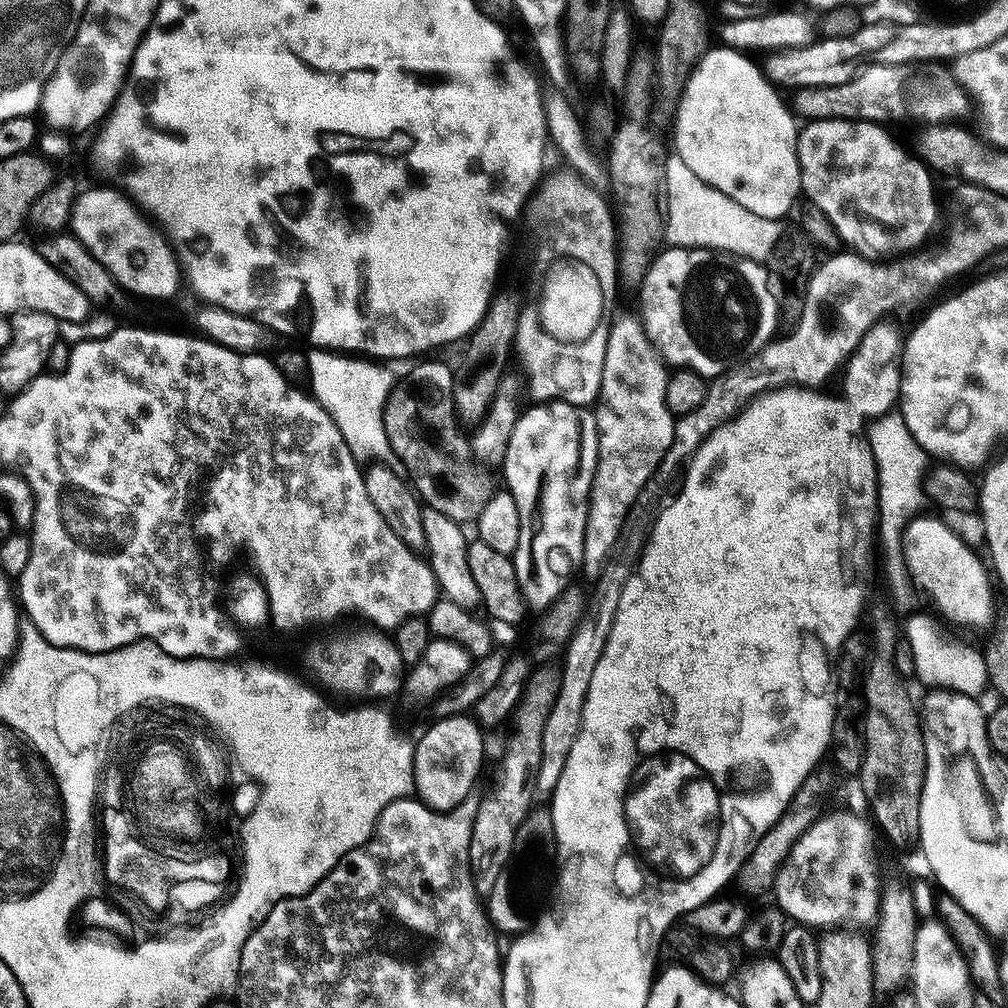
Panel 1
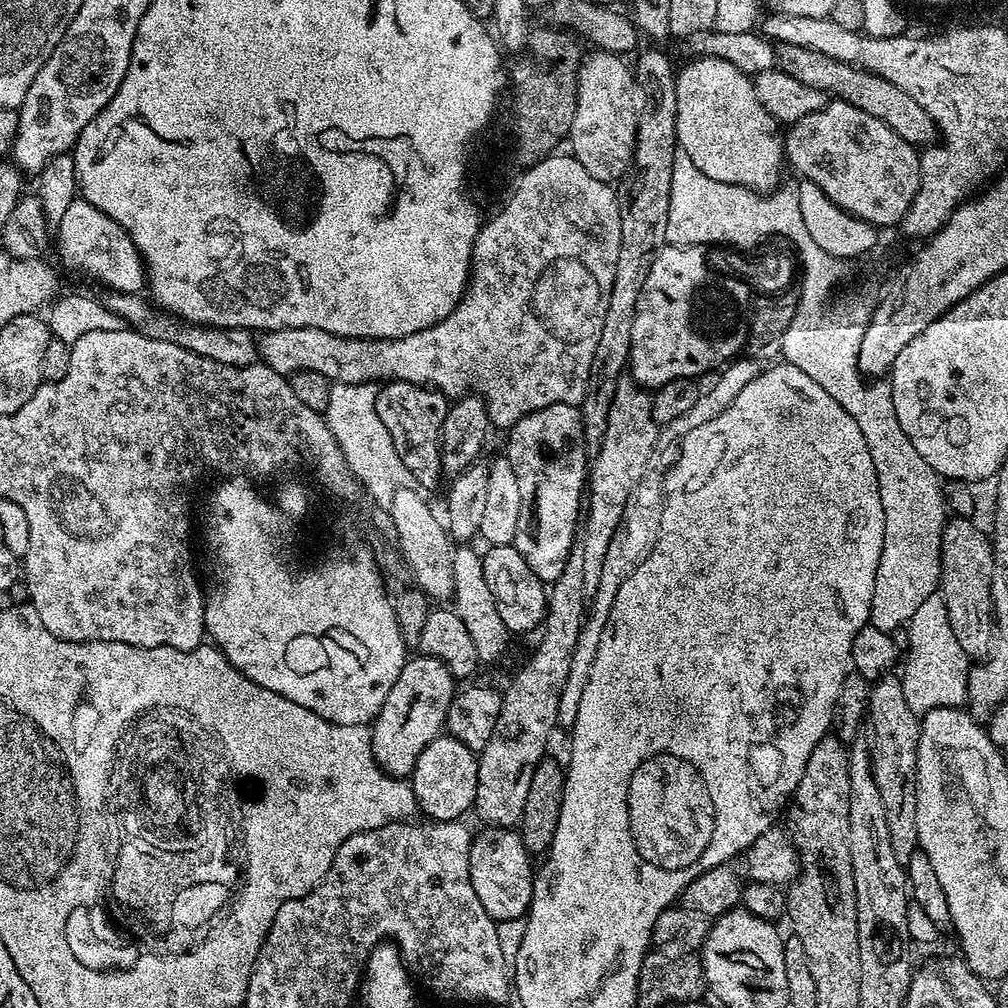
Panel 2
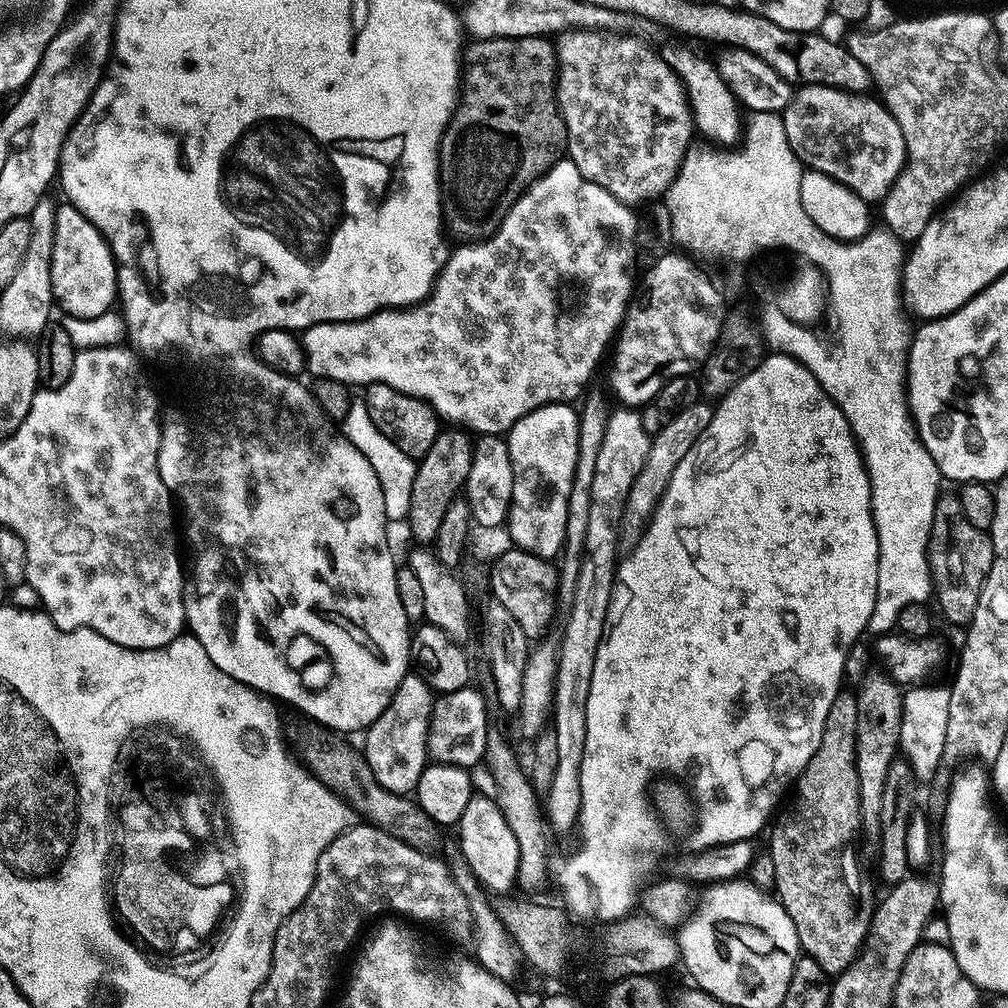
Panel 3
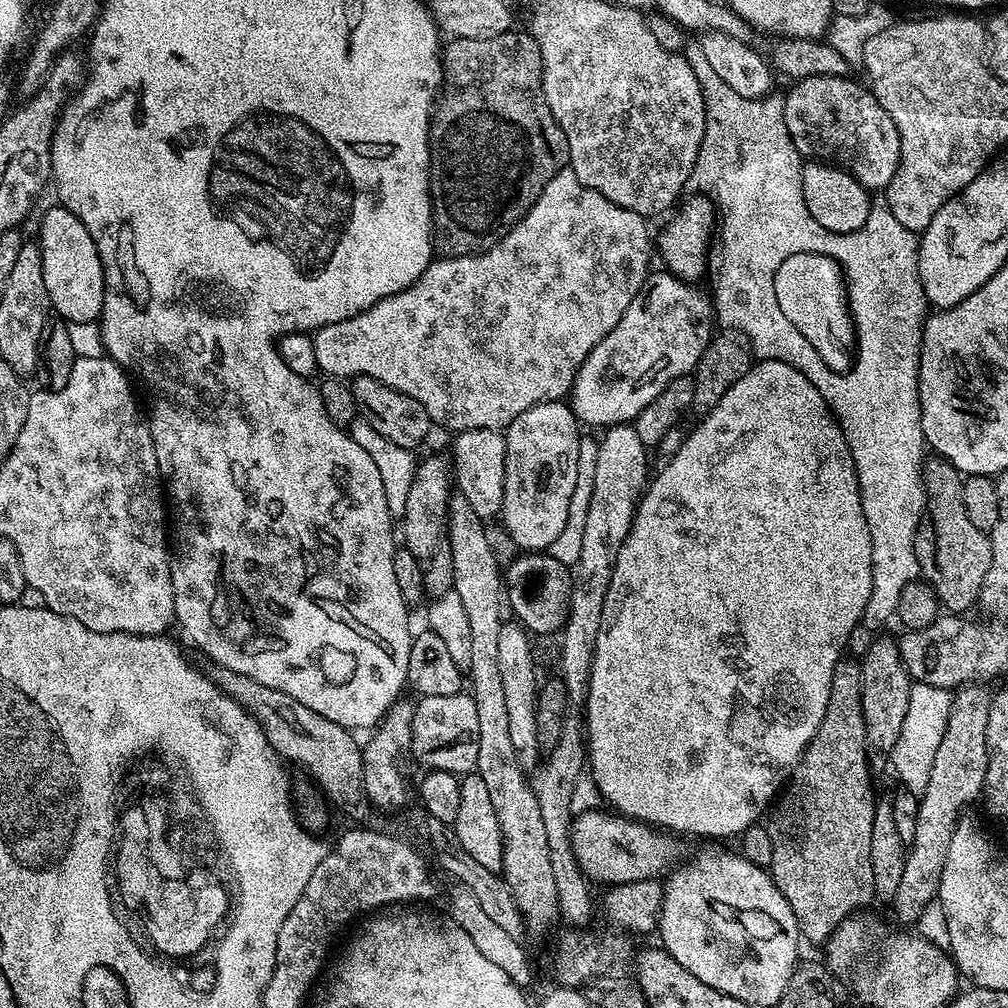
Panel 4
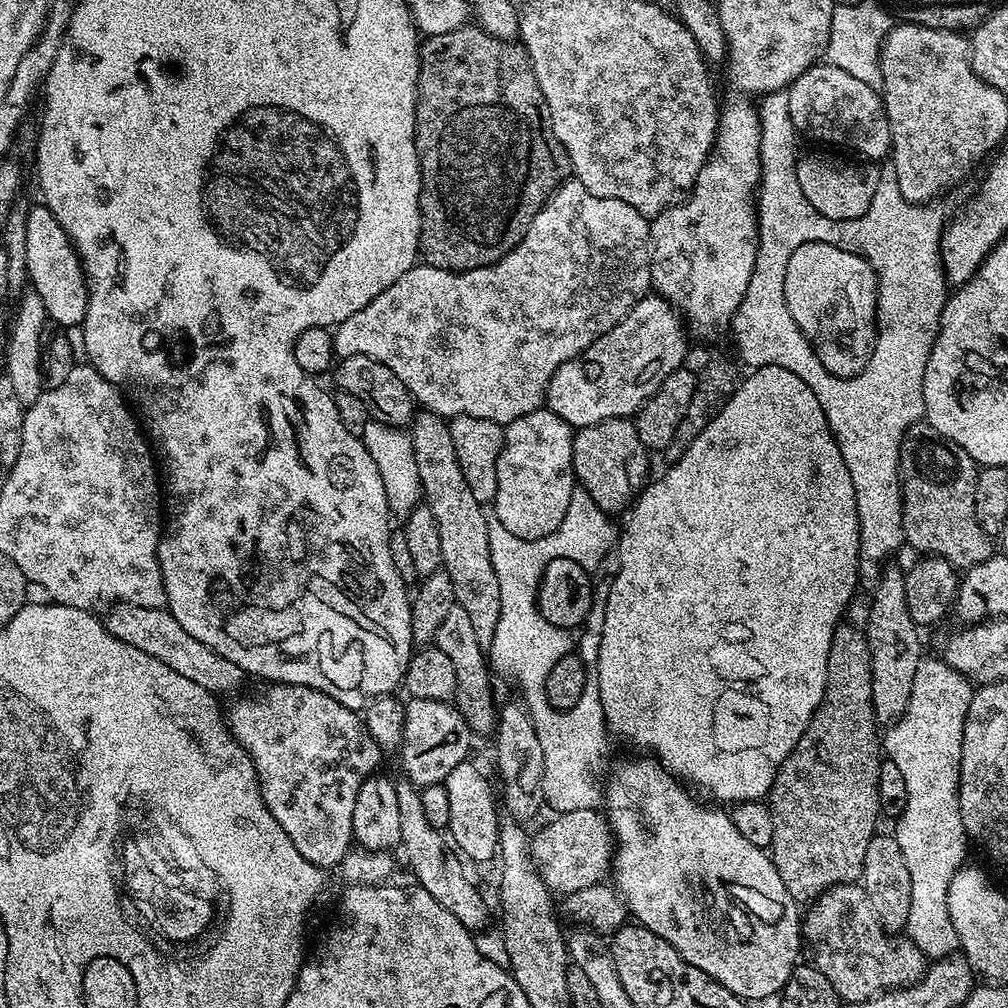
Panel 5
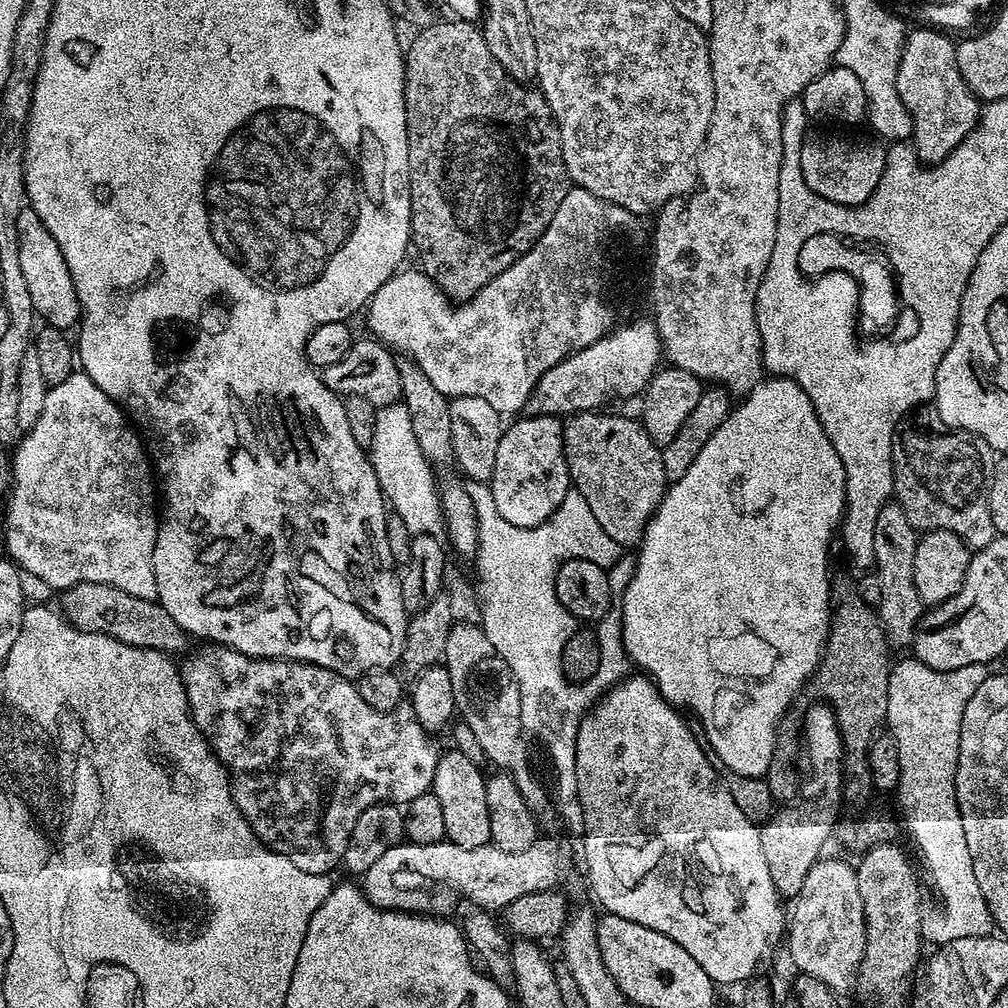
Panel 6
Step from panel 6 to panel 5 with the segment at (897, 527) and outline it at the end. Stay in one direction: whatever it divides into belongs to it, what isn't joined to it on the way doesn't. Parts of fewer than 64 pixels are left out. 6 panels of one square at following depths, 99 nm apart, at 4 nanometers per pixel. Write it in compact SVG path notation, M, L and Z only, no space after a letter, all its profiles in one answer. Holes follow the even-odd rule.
M885 567L880 573L880 585L872 592L870 622L866 629L870 646L870 670L872 671L872 701L877 725L891 726L899 720L910 702L910 690L914 690L914 674L922 659L920 634L922 628L910 616L906 604L905 569Z

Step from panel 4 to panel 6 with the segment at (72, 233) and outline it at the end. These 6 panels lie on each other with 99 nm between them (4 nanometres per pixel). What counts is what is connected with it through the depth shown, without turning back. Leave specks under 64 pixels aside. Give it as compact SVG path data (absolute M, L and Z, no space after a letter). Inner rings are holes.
M27 206L22 214L18 214L18 258L30 290L30 302L34 302L35 315L39 319L41 316L49 328L75 329L80 323L80 303L74 290L74 278L70 278L70 270L66 266L66 258L62 258L62 250L58 250L58 242L54 242L50 230L42 226L42 218Z

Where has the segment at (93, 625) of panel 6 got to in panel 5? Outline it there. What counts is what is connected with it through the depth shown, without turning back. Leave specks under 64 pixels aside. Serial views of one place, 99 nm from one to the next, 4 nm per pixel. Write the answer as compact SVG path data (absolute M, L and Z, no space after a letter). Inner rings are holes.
M116 602L108 610L108 617L103 617L102 623L109 634L126 642L126 646L134 646L134 650L142 650L142 654L150 654L150 658L158 658L158 662L166 662L170 670L182 674L182 678L190 678L190 682L202 686L202 690L223 698L227 692L238 691L246 681L246 673L234 666L234 662L222 658L222 654L198 642L198 638L186 634L178 618L174 618L167 607L150 608Z

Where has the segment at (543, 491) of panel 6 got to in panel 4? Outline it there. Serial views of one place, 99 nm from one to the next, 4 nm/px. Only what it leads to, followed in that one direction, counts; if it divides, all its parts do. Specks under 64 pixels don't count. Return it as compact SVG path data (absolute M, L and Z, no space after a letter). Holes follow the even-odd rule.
M551 400L518 414L504 432L506 494L500 516L508 536L520 550L551 549L568 521L570 498L578 482L578 454L582 439L576 416L567 403Z

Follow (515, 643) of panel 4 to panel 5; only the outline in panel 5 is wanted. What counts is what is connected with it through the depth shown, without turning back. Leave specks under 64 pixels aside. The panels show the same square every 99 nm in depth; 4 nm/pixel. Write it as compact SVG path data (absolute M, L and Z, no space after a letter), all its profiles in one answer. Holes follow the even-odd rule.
M516 702L516 704L508 704L499 709L498 721L494 729L494 737L496 736L496 772L500 775L500 784L504 787L504 796L502 792L502 808L505 813L509 812L509 817L515 818L520 822L528 822L528 819L535 814L539 808L543 809L545 807L544 795L542 794L542 778L544 777L544 759L542 758L542 745L538 742L538 734L534 734L534 722L532 721L532 716L528 713L528 707L523 704L523 702Z

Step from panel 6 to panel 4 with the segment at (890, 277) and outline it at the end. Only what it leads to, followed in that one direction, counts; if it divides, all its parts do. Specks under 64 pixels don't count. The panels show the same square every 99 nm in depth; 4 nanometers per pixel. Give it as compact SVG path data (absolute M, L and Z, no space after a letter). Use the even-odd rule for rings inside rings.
M794 254L794 258L786 258L779 285L784 314L808 336L808 348L812 348L826 372L856 372L860 362L860 324L852 298L842 298L838 270L826 260L826 254Z

